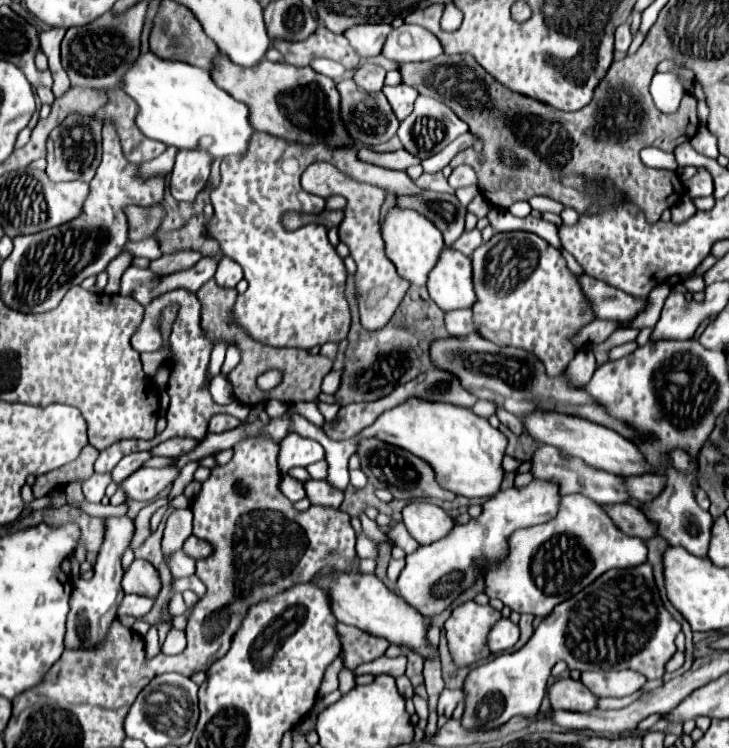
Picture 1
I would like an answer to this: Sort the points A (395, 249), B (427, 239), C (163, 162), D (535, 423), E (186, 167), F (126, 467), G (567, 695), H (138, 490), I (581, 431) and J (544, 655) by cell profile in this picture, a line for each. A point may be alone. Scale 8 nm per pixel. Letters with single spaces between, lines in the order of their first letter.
A B
C
D I
E
F
G
H
J

